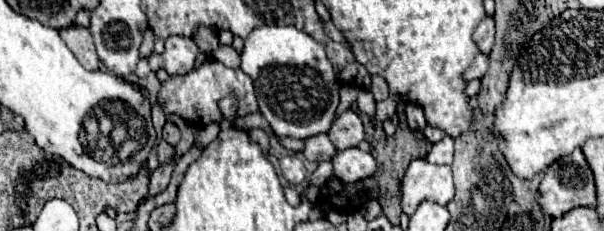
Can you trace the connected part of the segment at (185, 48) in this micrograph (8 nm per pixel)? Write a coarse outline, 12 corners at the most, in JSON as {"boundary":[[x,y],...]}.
{"boundary":[[172,35],[162,53],[168,75],[186,75],[198,47],[192,39]]}

